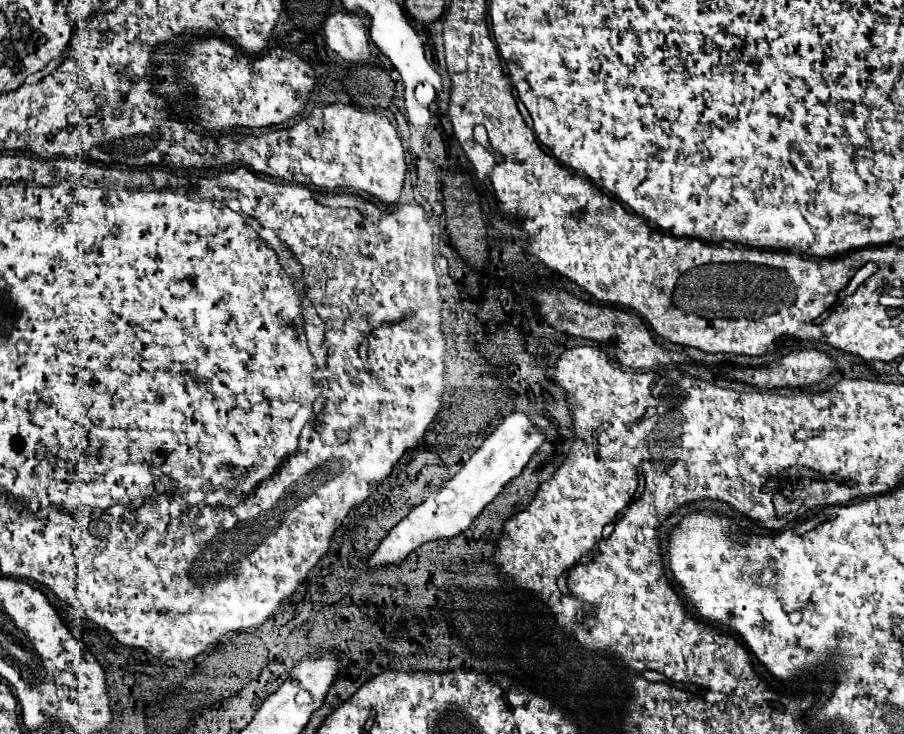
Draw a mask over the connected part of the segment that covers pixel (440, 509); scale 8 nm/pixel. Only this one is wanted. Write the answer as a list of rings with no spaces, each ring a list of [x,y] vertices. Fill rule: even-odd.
[[[523,412],[509,414],[493,434],[477,448],[477,452],[467,460],[455,478],[451,478],[443,488],[429,494],[429,498],[413,508],[389,534],[381,540],[377,550],[369,558],[369,568],[379,568],[387,564],[399,564],[409,552],[419,548],[423,542],[453,538],[469,528],[475,516],[503,490],[503,486],[521,474],[525,464],[545,442],[545,434],[537,428],[531,418]]]

